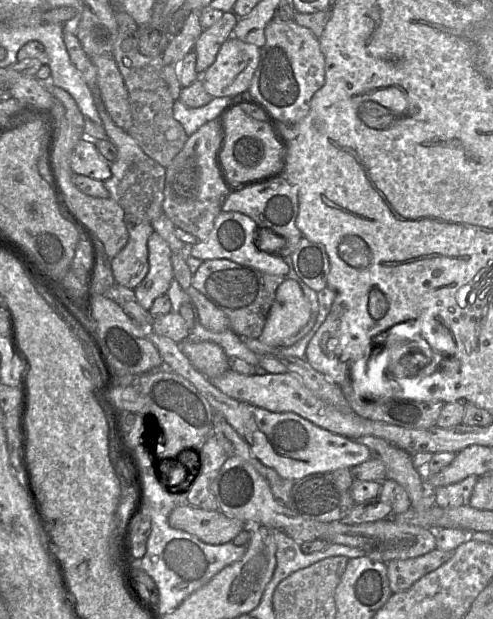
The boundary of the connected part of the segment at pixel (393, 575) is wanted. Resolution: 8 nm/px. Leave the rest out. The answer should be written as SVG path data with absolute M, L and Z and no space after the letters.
M435 548L422 556L387 562L387 577L392 593L407 590L421 577L447 562L452 555L453 551Z

